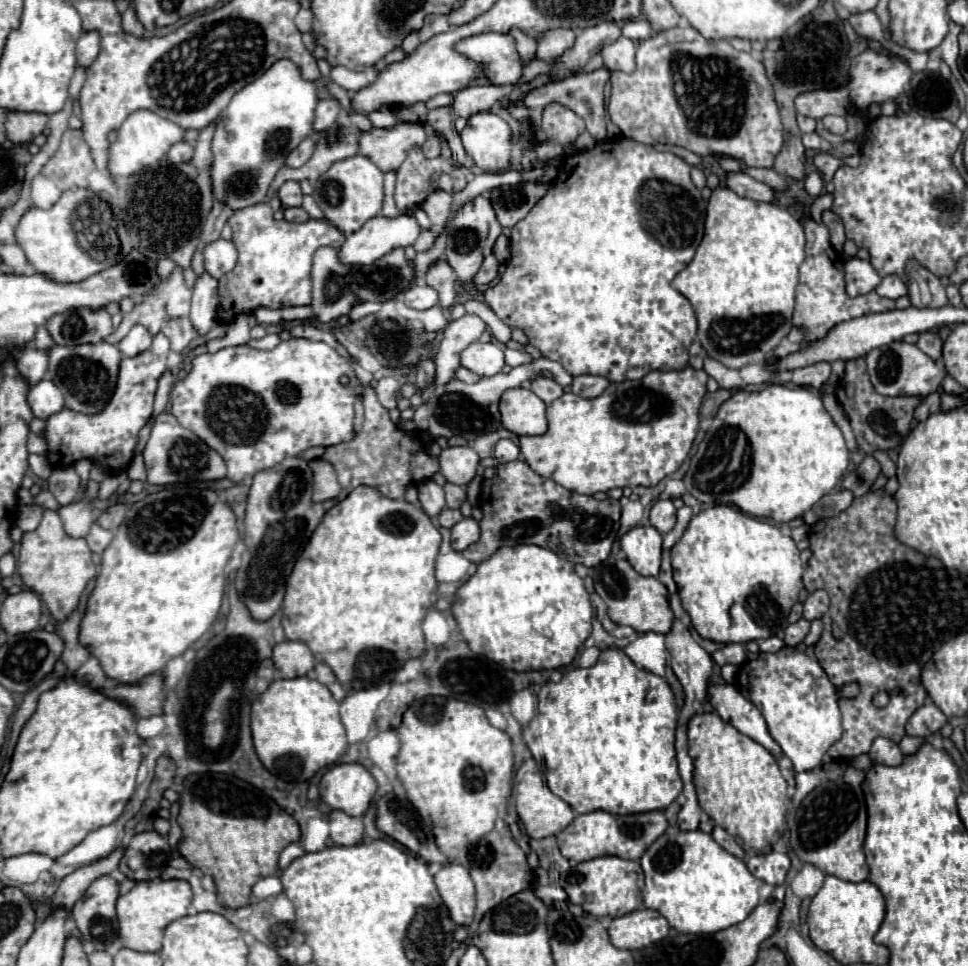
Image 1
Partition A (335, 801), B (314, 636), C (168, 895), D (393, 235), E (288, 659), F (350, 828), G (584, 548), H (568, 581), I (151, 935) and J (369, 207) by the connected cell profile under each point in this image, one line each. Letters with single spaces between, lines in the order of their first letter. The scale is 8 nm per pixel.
A
B
C I
D
E
F
G
H
J

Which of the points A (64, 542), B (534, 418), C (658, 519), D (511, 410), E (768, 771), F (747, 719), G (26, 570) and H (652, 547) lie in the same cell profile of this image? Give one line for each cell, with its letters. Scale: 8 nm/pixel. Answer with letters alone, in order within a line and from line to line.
A G
B D
C
E
F
H

